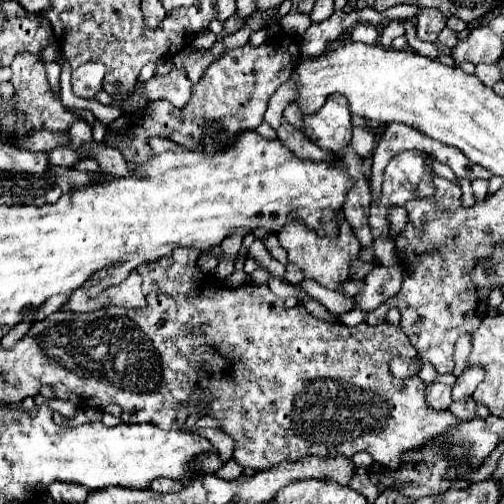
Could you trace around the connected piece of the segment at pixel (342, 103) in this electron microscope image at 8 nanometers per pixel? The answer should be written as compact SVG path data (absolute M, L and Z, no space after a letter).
M339 93L327 97L325 105L309 117L303 117L303 133L321 149L341 153L353 135L351 111L347 99Z

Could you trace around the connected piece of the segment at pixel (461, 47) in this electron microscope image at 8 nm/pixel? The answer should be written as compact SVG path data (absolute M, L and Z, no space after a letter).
M481 25L469 33L467 39L459 41L453 49L455 63L495 63L503 57L501 37L491 31L489 25Z

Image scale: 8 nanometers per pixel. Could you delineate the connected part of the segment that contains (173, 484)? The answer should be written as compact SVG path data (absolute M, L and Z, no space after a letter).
M161 477L161 479L155 479L153 483L151 483L151 489L153 491L159 491L159 493L169 493L169 491L179 491L183 485L181 485L181 481L175 481L175 479L165 479L165 477Z

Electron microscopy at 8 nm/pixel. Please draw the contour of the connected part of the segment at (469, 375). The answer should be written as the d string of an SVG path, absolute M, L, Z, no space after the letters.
M471 367L471 369L465 369L459 377L457 377L457 383L453 385L453 401L465 401L467 397L473 395L475 387L483 381L483 369L479 367Z

